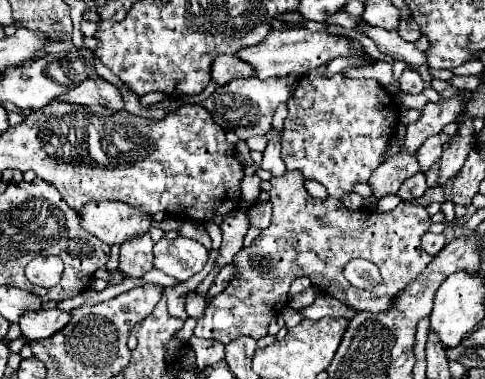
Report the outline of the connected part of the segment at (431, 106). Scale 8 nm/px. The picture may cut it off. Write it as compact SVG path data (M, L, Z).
M463 93L455 95L451 99L441 97L437 103L427 103L423 107L423 115L419 117L419 121L415 121L407 127L405 149L401 153L409 153L409 155L417 153L427 137L441 133L441 129L447 123L455 123L455 119L461 115L463 107L465 107Z

